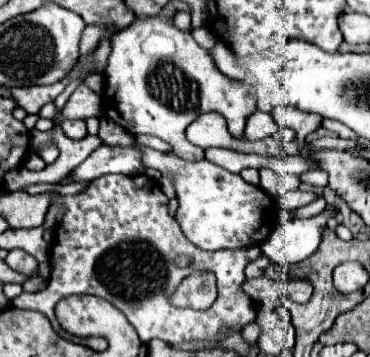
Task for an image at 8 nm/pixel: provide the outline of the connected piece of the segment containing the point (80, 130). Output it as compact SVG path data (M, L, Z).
M77 119L77 121L61 121L61 127L65 131L67 137L71 139L83 139L87 135L87 125L83 119Z

